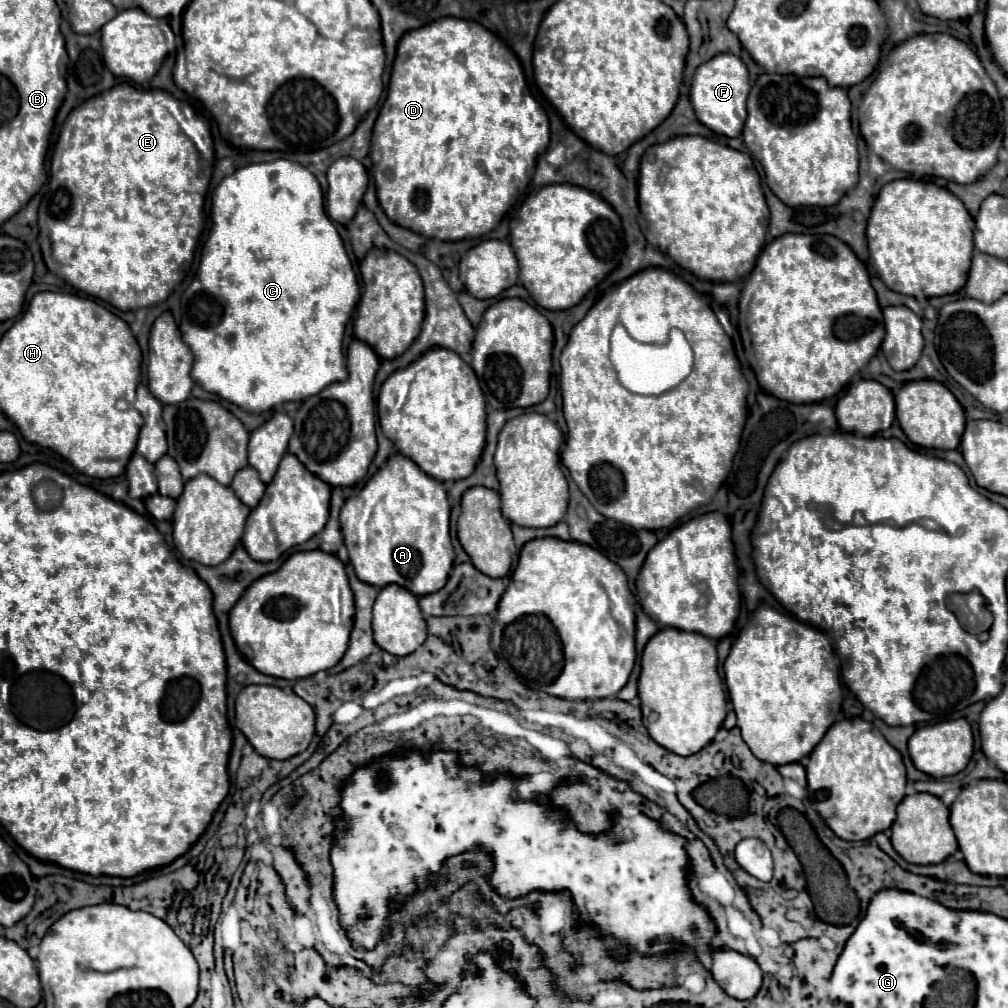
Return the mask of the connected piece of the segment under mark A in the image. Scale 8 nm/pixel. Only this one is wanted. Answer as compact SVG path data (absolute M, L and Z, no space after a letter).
M392 455L364 485L364 489L346 499L340 509L340 527L349 563L360 581L376 587L396 583L414 595L430 595L444 587L454 561L450 543L450 503L440 481L432 479L404 455Z

